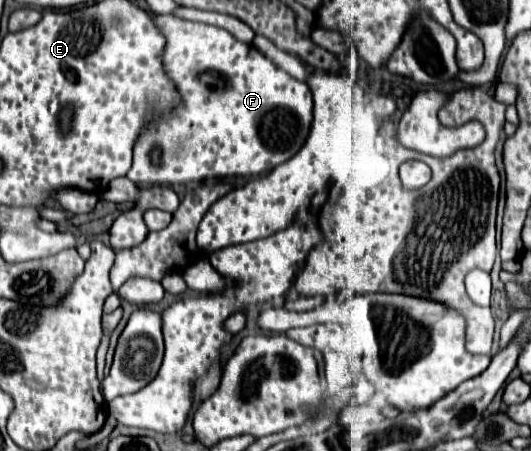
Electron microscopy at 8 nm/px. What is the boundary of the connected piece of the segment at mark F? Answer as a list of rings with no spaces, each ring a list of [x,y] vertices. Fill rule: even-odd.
[[[154,16],[154,22],[166,32],[166,72],[170,72],[174,84],[182,92],[182,112],[166,124],[158,124],[154,132],[146,132],[134,148],[134,164],[128,178],[134,184],[168,186],[188,184],[206,178],[226,176],[258,176],[270,172],[280,162],[290,160],[306,142],[312,126],[314,100],[306,82],[292,78],[288,72],[278,68],[252,44],[240,42],[228,30],[182,20],[178,16]],[[160,150],[160,164],[152,164],[152,154]]]

